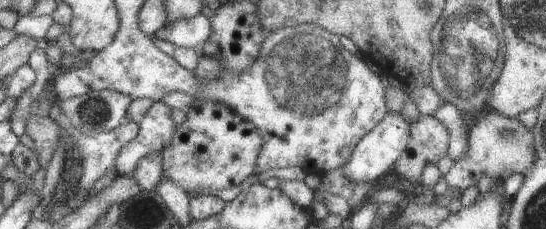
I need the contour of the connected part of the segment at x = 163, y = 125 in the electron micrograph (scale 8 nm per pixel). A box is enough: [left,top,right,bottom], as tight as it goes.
[114,102,174,176]

